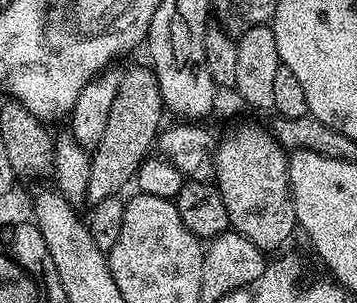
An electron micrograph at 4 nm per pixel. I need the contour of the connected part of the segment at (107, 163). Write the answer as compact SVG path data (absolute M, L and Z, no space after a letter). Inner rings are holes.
M149 67L125 69L116 102L108 114L108 127L104 138L92 150L87 201L97 202L109 196L119 195L126 183L133 181L139 168L147 163L146 155L155 147L163 127L164 105L158 78Z

